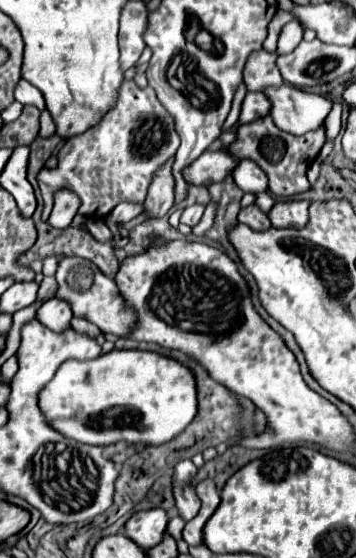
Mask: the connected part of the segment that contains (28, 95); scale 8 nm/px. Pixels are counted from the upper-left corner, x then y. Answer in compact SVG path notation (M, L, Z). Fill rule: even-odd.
M24 79L16 87L16 101L20 101L22 105L34 105L40 111L44 109L44 97L42 97L42 93L36 87L32 87L28 81L24 81Z

